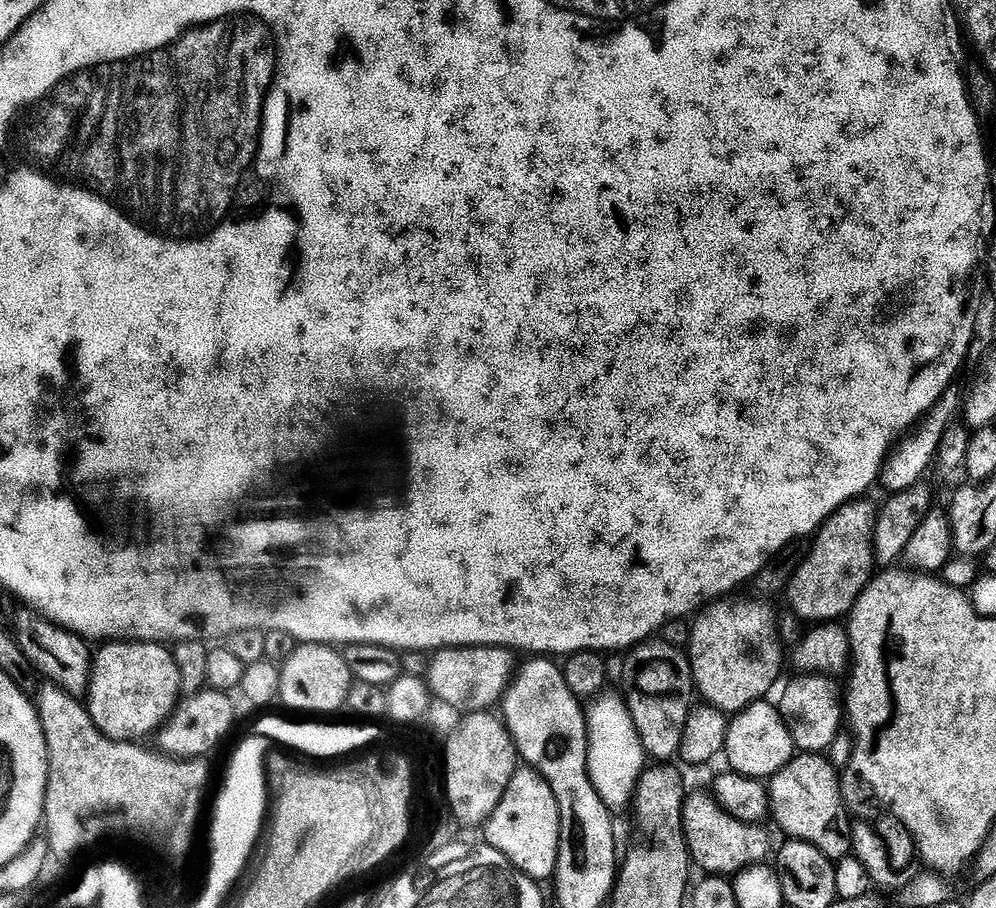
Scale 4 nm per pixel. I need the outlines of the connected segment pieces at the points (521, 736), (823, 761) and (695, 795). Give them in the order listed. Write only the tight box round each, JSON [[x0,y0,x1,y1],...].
[[500,657,588,760],[770,754,853,862],[684,791,768,878]]

